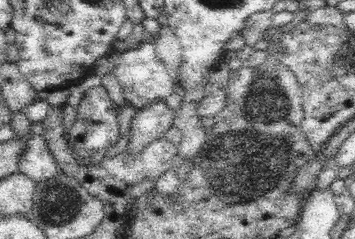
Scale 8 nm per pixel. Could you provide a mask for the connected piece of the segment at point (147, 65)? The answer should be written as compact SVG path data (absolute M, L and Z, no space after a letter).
M142 40L138 47L120 52L114 64L115 76L122 84L124 99L132 104L136 111L153 101L164 100L168 95L174 93L172 76L166 64L158 58L155 43L150 40Z

